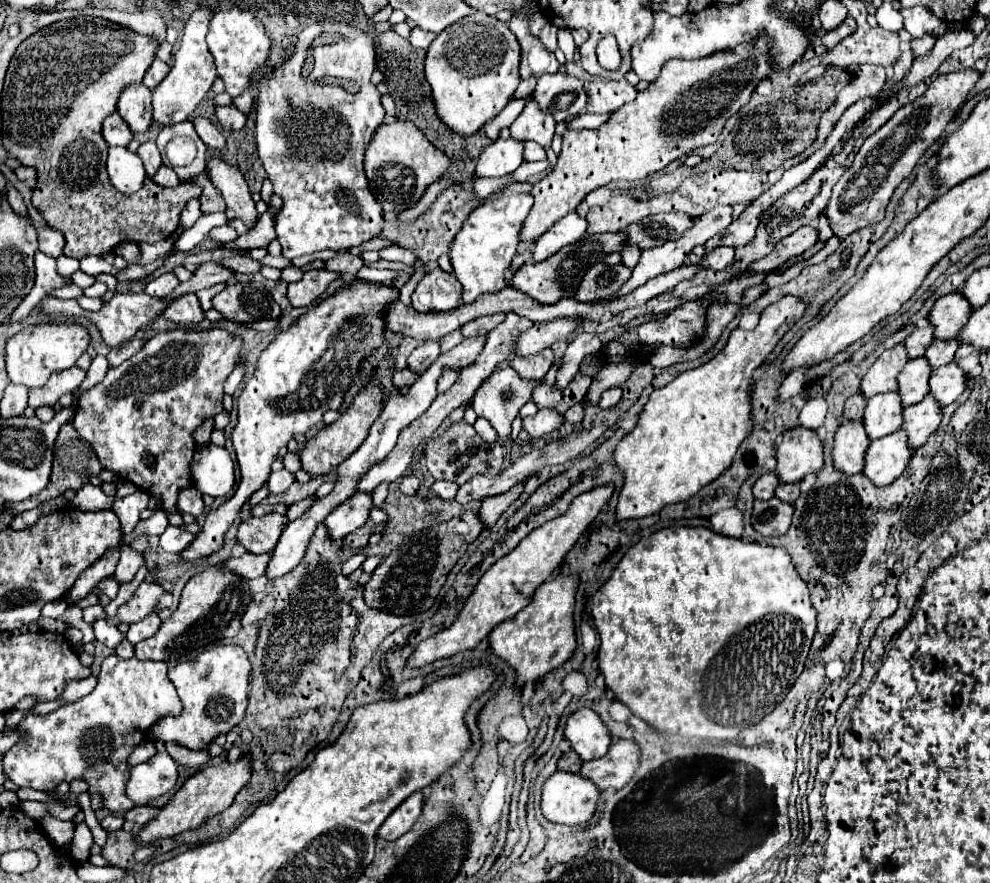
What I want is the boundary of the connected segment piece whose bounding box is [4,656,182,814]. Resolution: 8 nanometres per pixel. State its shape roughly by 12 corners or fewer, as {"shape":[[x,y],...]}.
{"shape":[[108,656],[98,686],[28,714],[4,752],[20,788],[82,778],[132,808],[126,762],[180,716],[164,662]]}

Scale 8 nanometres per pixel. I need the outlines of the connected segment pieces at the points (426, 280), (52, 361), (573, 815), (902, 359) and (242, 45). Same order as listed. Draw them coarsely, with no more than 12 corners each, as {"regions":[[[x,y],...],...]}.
{"regions":[[[434,268],[416,286],[418,312],[462,304],[462,284]],[[34,324],[6,344],[12,384],[42,388],[88,348],[80,324]],[[572,772],[542,786],[540,810],[554,824],[584,824],[600,792]],[[902,344],[884,350],[862,378],[862,396],[894,392],[908,362]],[[242,8],[216,12],[206,42],[230,96],[266,68],[270,38]]]}

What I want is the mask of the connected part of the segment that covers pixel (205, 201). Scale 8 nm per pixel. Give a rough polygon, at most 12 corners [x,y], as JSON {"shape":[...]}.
{"shape":[[204,172],[198,176],[202,186],[202,214],[224,212],[224,200],[212,190]]}

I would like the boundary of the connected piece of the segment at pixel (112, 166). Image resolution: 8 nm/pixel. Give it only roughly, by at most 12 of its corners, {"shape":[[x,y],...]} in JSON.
{"shape":[[110,148],[112,186],[138,192],[146,180],[142,160],[128,148]]}

